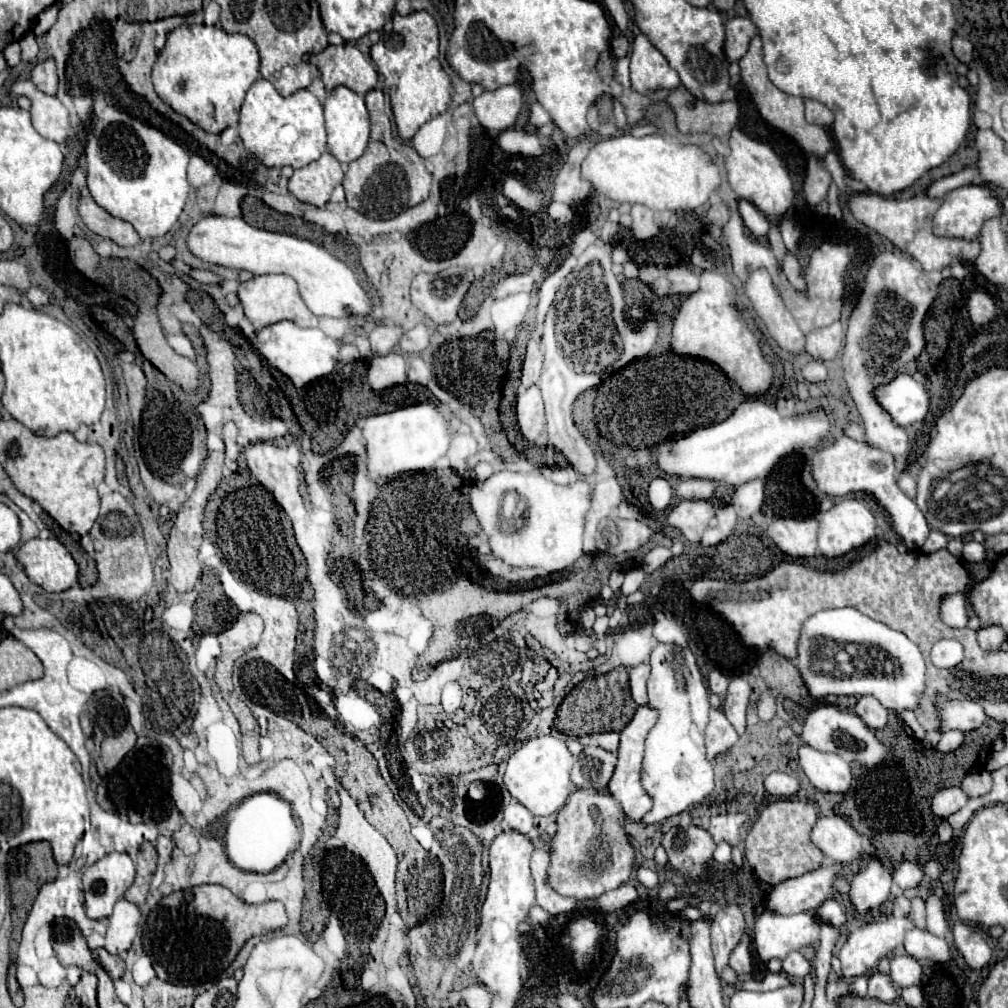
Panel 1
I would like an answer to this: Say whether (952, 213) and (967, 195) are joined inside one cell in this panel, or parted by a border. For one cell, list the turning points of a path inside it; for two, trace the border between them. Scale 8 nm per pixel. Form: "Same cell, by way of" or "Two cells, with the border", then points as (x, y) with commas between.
Same cell, by way of (957, 203)

